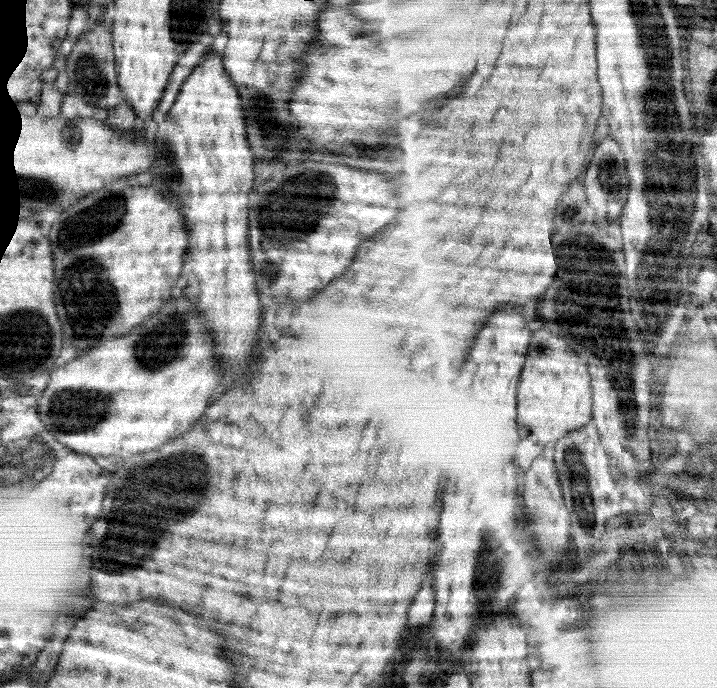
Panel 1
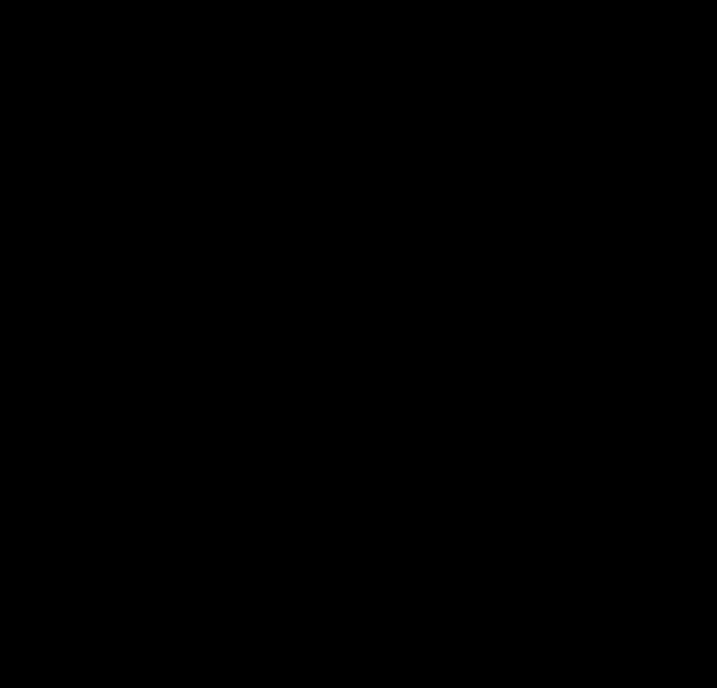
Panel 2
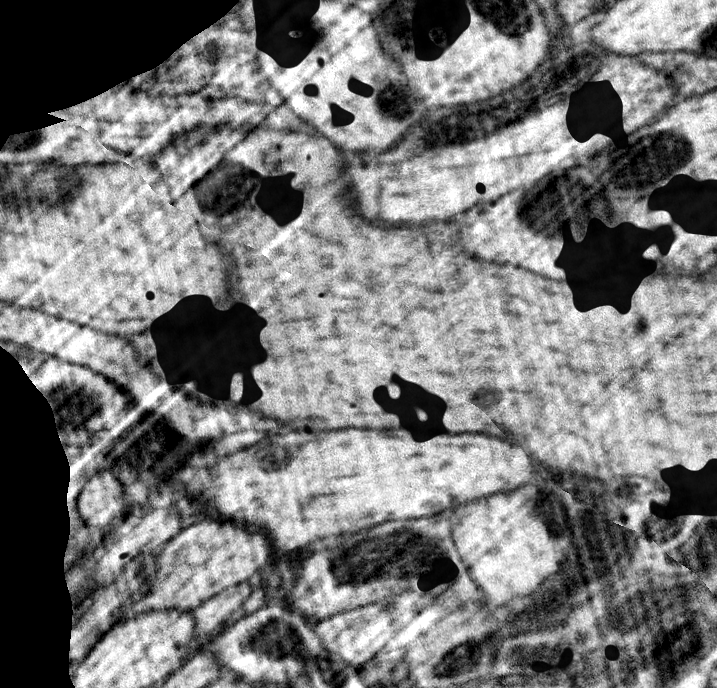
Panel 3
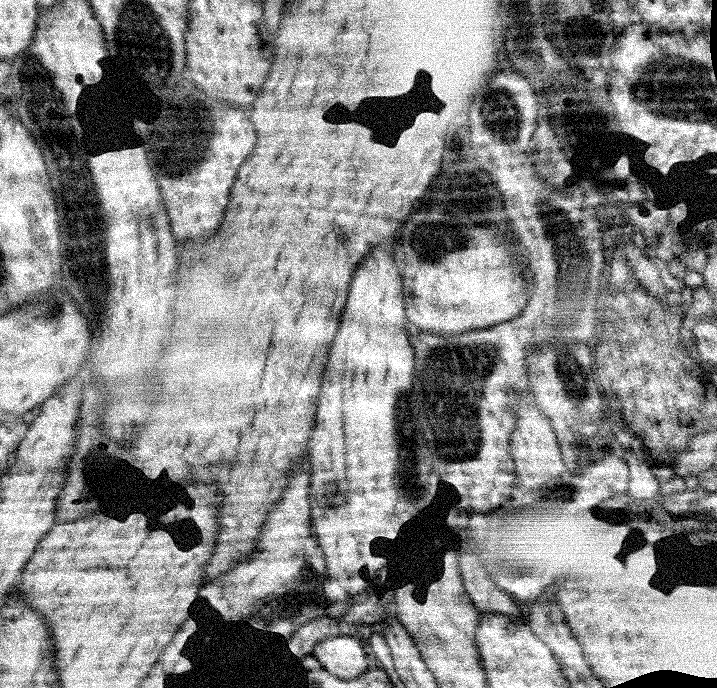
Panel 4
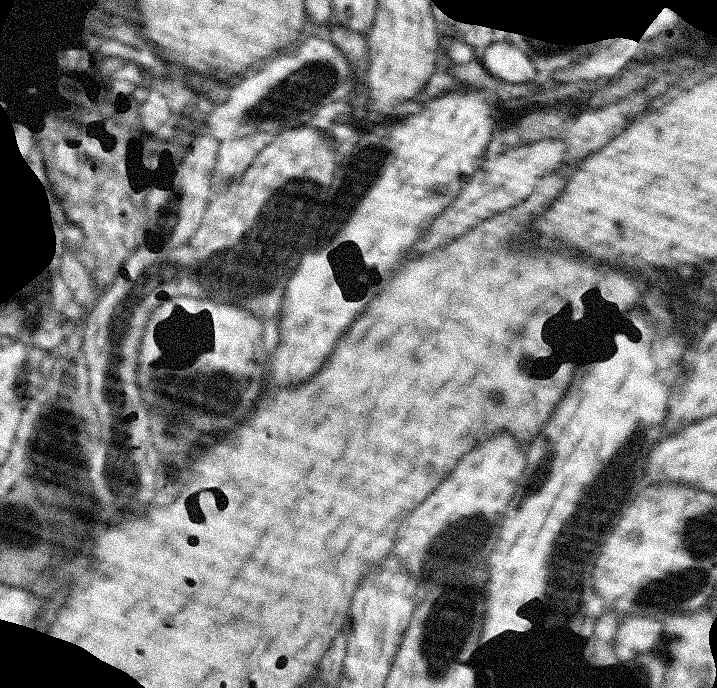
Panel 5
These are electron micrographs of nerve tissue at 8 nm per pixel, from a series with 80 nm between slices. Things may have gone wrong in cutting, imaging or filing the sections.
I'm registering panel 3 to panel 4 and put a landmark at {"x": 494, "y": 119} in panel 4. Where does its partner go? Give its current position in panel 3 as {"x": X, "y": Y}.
{"x": 650, "y": 522}

